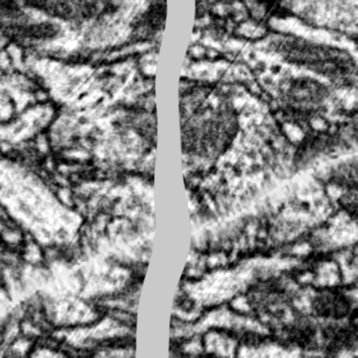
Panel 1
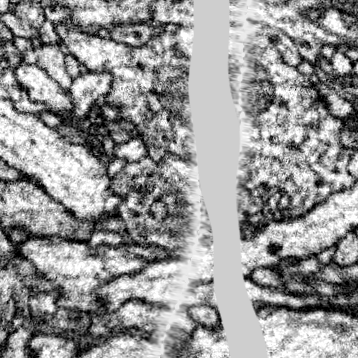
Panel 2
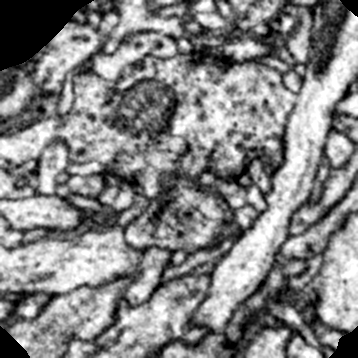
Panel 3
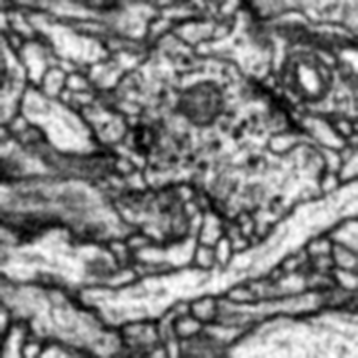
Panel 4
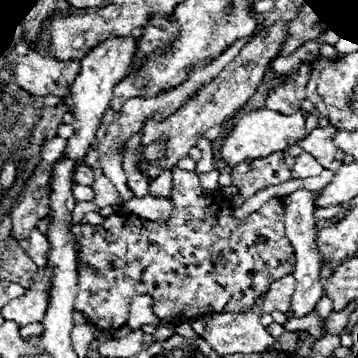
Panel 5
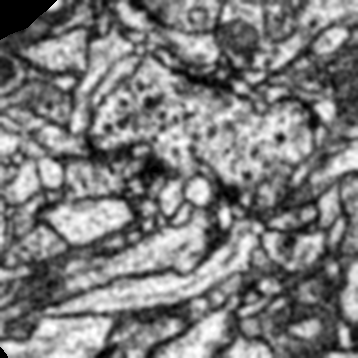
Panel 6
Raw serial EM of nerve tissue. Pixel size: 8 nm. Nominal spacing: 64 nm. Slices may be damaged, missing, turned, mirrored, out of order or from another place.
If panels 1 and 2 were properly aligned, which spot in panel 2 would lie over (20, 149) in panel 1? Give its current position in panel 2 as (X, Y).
(75, 127)

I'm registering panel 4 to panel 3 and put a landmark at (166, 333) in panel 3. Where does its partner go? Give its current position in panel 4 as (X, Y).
(69, 287)

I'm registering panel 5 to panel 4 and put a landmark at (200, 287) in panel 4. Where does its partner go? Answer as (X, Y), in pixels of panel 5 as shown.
(68, 155)

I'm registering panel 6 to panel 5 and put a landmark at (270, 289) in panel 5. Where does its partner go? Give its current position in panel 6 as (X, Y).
(133, 73)

